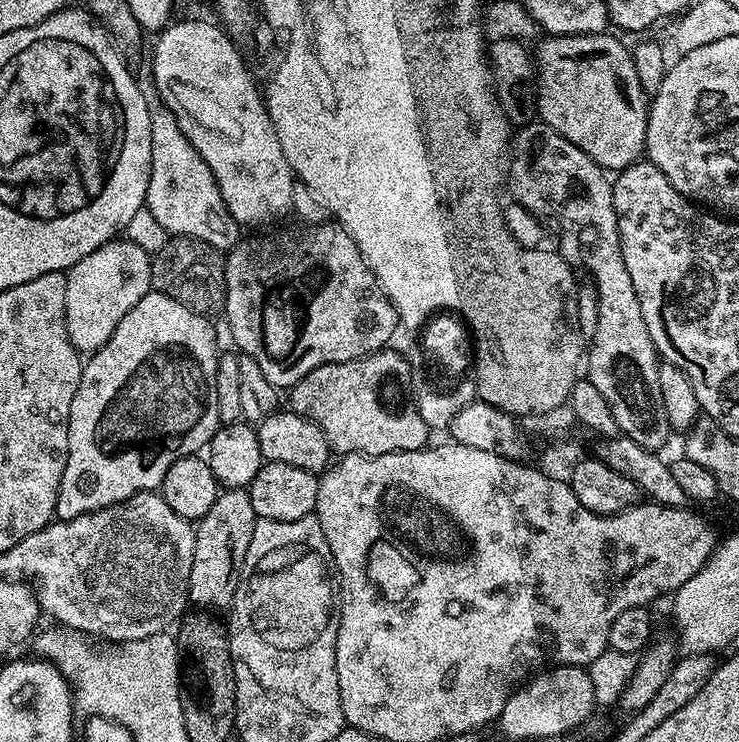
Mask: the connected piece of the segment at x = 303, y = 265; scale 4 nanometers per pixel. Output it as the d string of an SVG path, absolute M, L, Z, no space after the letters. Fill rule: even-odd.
M335 222L322 224L301 223L296 227L300 228L284 228L281 232L264 230L261 231L264 232L261 236L245 235L240 243L234 245L232 251L227 253L224 262L228 293L226 294L222 316L223 319L228 319L228 332L232 335L233 342L237 344L235 347L243 355L254 358L254 362L258 362L258 366L262 366L262 374L266 374L266 379L275 388L281 390L291 389L293 384L297 384L299 380L306 378L306 374L310 374L310 370L318 370L318 366L323 364L350 362L351 360L368 356L371 352L379 352L381 348L393 343L392 335L395 334L396 328L398 329L394 306L388 300L387 294L380 288L380 283L376 281L376 275L370 270L370 266L366 266L366 262L358 250L354 238L350 234L346 234L346 230Z

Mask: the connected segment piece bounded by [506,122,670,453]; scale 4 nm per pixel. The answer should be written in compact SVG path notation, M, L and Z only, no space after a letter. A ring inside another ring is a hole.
M533 122L523 125L519 129L520 133L513 135L510 140L511 156L510 167L508 170L507 187L512 187L512 196L556 239L554 244L555 251L559 252L565 260L581 264L586 271L589 272L591 283L596 289L596 297L598 298L598 326L594 329L594 334L590 337L589 346L586 348L586 379L594 382L594 386L598 386L598 390L602 393L602 398L606 398L606 406L610 406L610 414L614 414L617 429L623 435L634 438L634 442L638 442L638 446L642 446L646 450L654 453L661 451L660 447L667 442L670 437L670 429L668 419L666 418L666 406L662 406L662 389L658 387L658 366L660 360L654 342L650 338L650 330L646 326L646 318L642 318L642 306L638 302L638 294L634 294L634 282L630 282L630 274L626 270L626 262L622 258L622 246L620 245L620 235L618 234L618 218L614 210L614 198L612 197L612 180L609 173L603 168L599 168L596 163L589 158L582 150L578 150L578 146L574 146L574 142L566 142L566 138L562 138L562 134L558 134L552 128L547 128L545 124Z

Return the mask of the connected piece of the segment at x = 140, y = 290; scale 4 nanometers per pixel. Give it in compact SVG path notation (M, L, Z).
M117 238L108 240L98 250L86 254L82 262L78 262L74 267L69 268L67 273L68 281L66 282L66 326L70 334L70 340L76 351L81 354L91 354L96 352L114 334L118 322L130 314L138 302L146 293L153 291L152 286L152 256L142 250L142 246L134 246L126 238Z

